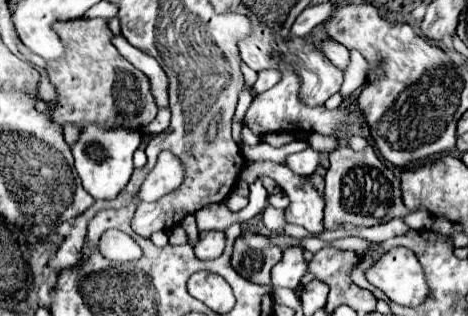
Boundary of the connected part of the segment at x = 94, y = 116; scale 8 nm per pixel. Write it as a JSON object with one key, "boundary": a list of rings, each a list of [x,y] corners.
{"boundary":[[[81,17],[57,21],[53,29],[65,45],[63,57],[47,63],[49,79],[59,93],[59,103],[51,113],[53,121],[59,125],[73,123],[81,131],[85,125],[101,125],[103,129],[143,129],[155,119],[157,105],[147,77],[129,61],[125,61],[121,53],[117,53],[117,47],[111,43],[113,33],[107,25],[107,19]]]}

